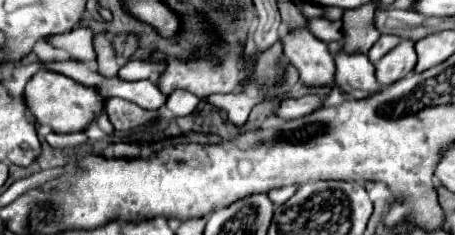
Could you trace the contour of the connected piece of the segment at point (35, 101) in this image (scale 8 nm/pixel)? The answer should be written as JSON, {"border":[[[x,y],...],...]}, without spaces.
{"border":[[[40,68],[32,80],[26,84],[24,90],[26,102],[38,124],[50,126],[56,134],[72,134],[72,132],[86,132],[100,116],[102,110],[102,96],[88,86],[82,86],[68,76],[58,76],[56,72],[48,72]]]}

